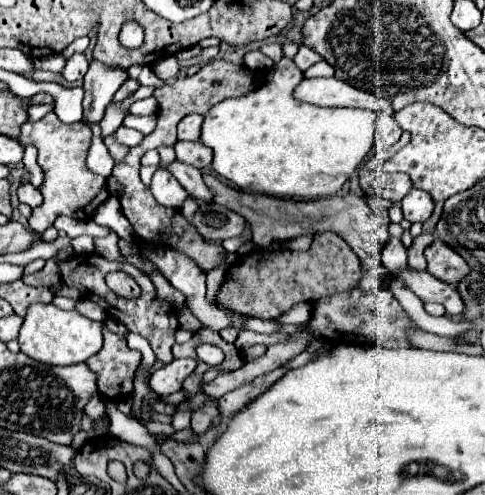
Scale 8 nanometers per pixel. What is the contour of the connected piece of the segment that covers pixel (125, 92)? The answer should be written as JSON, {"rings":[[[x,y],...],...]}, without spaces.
{"rings":[[[129,78],[129,80],[125,80],[125,84],[123,84],[123,86],[121,86],[121,88],[119,88],[115,93],[113,101],[123,102],[123,100],[125,100],[125,98],[129,98],[137,88],[139,88],[139,82],[137,82],[137,80],[131,80],[131,78]]]}

